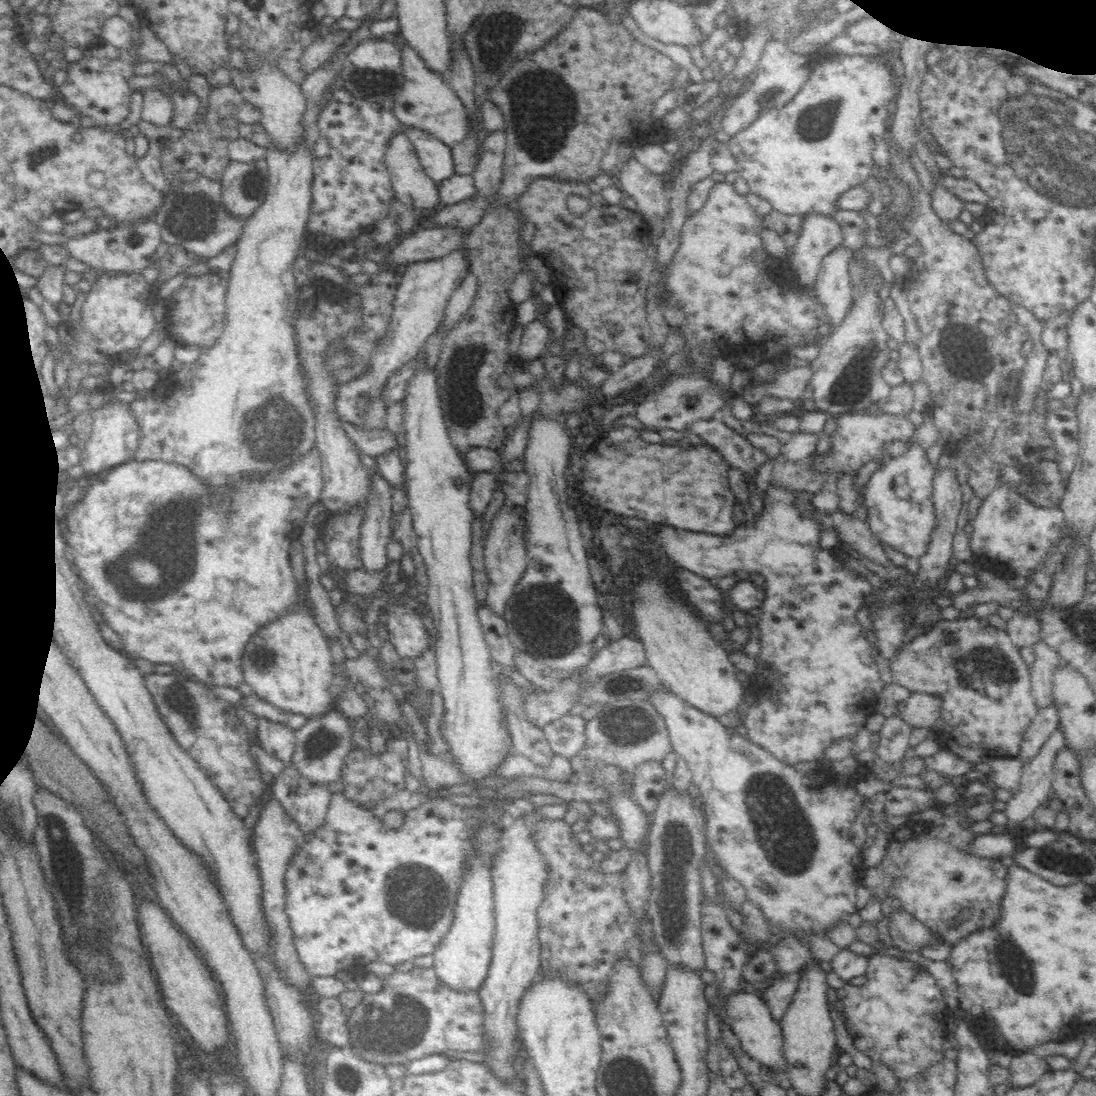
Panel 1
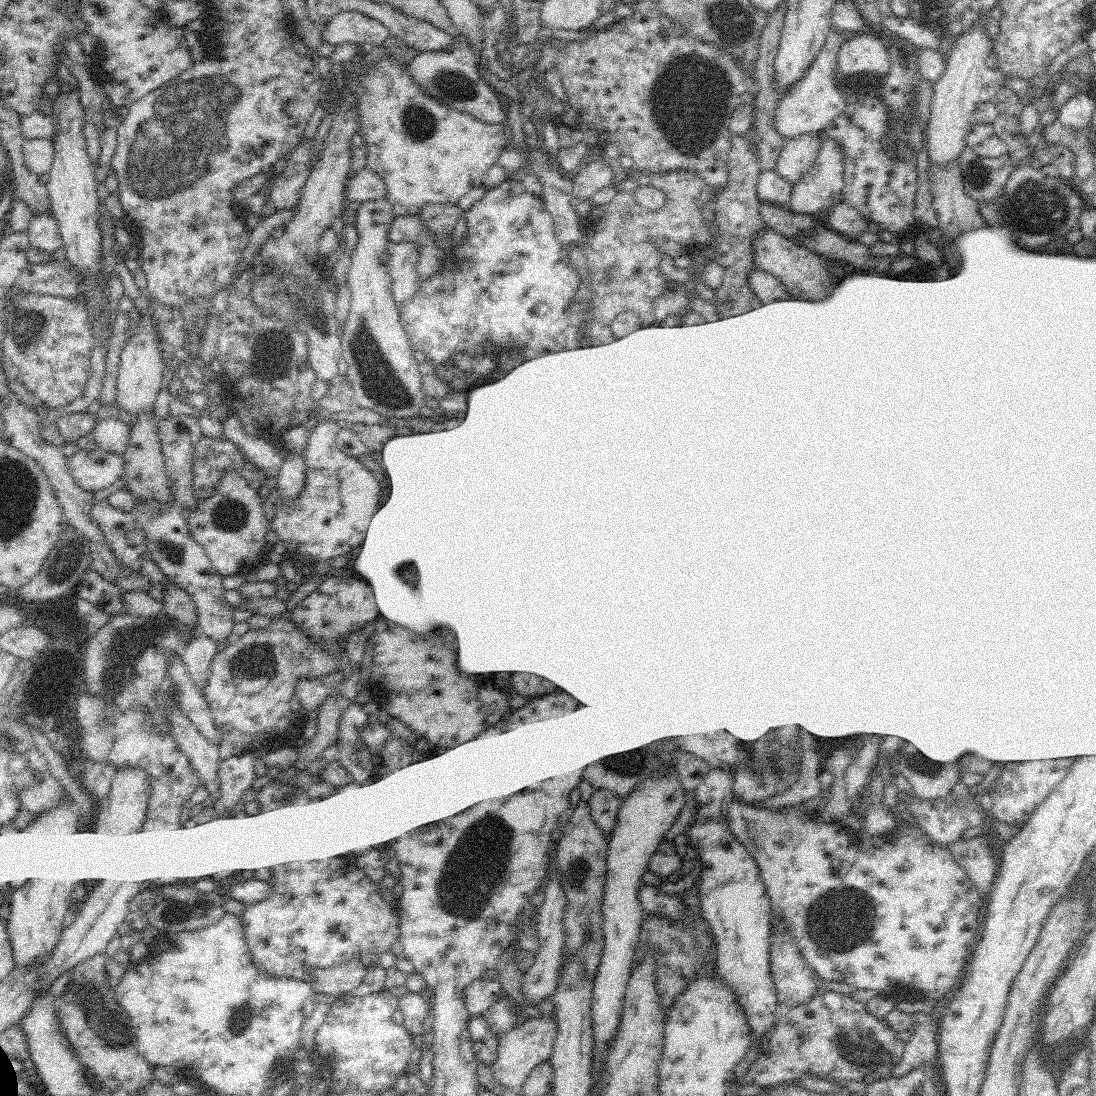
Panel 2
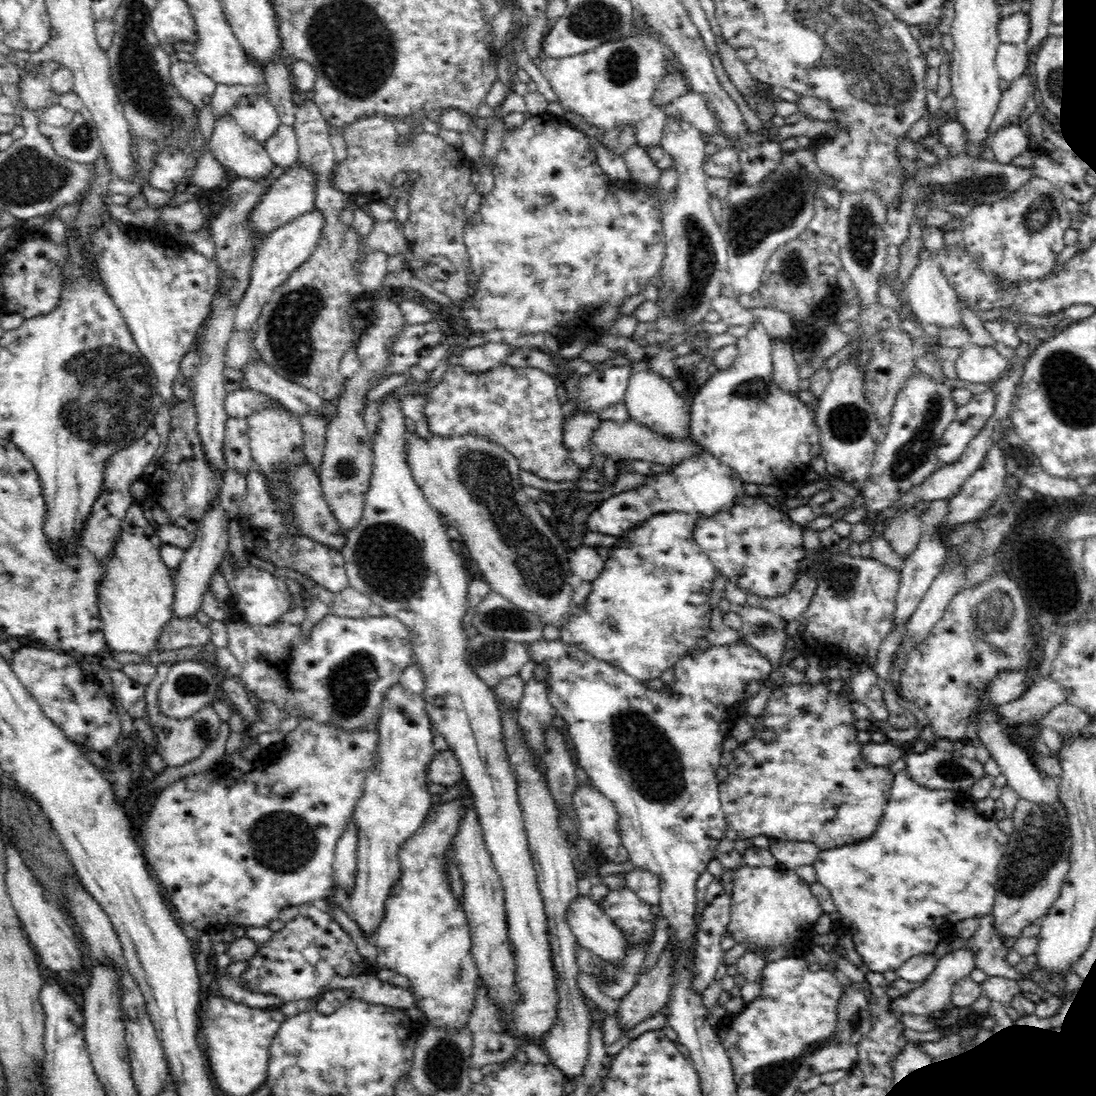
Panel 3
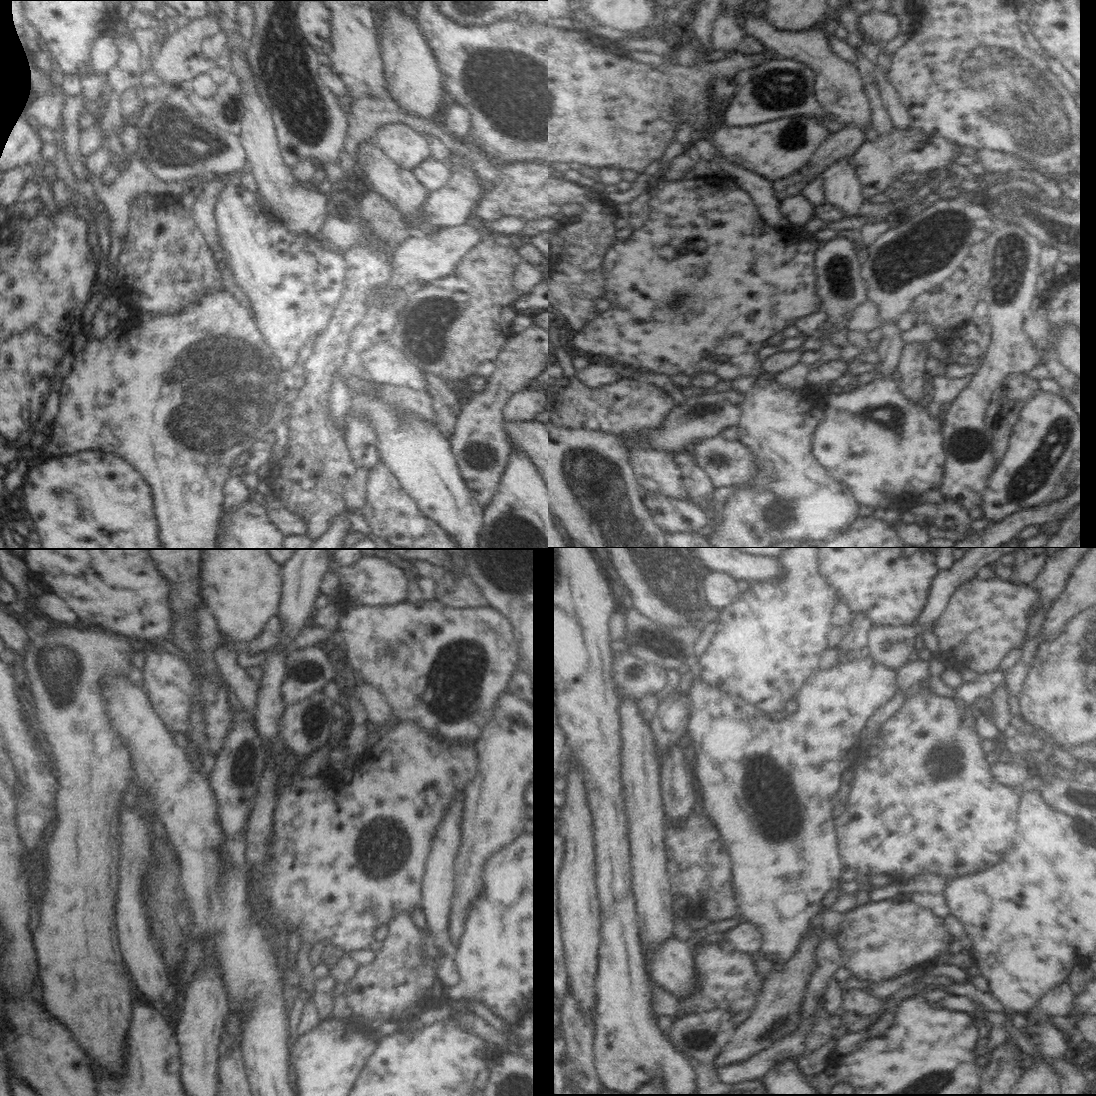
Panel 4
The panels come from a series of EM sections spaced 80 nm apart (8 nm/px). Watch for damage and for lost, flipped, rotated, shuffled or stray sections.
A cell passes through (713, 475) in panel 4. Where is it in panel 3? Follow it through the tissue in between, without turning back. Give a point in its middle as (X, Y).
(622, 441)

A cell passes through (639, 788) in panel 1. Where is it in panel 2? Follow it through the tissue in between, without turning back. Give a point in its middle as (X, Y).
(605, 807)

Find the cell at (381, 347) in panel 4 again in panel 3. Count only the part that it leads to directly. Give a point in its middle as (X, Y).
(261, 378)

